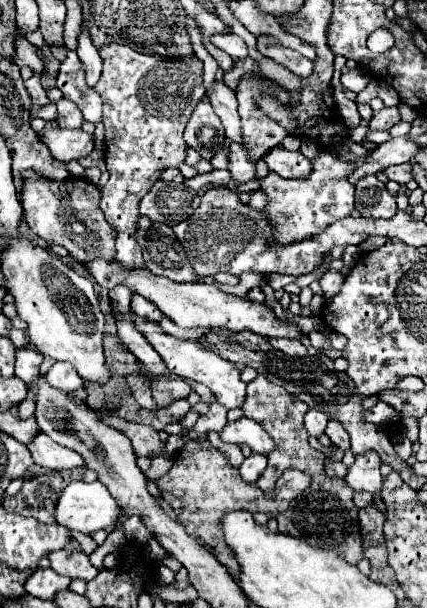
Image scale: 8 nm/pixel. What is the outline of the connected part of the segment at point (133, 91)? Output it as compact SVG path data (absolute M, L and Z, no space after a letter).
M104 44L100 48L100 56L104 60L104 70L100 80L96 82L94 90L102 98L102 124L106 128L106 168L110 178L102 188L102 202L100 208L104 218L110 226L118 232L116 236L116 258L124 266L130 268L144 268L142 252L136 242L138 230L138 204L150 192L154 182L160 178L160 172L166 168L178 168L186 158L186 142L182 138L186 122L194 110L194 106L204 98L206 88L202 86L202 62L192 56L182 58L158 58L140 54L128 46L120 44Z

